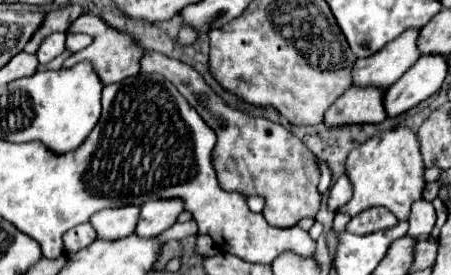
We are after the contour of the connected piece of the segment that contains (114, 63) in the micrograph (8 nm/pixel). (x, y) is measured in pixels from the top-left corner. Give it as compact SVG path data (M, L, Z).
M80 16L71 24L68 32L91 34L95 40L93 40L91 46L87 46L87 48L75 52L73 56L69 56L69 58L65 60L63 67L69 68L69 66L73 66L73 64L77 64L77 62L89 60L89 62L93 62L93 68L95 68L95 72L99 74L99 78L101 78L103 84L121 82L121 80L125 80L125 78L129 78L129 76L139 74L141 58L143 58L143 54L145 54L145 48L139 46L127 32L119 32L119 30L107 26L105 20L101 20L99 16Z

